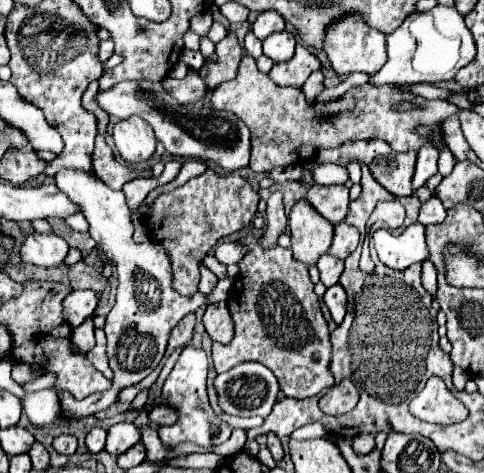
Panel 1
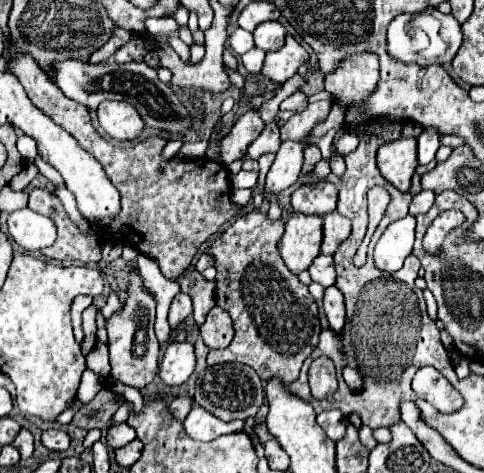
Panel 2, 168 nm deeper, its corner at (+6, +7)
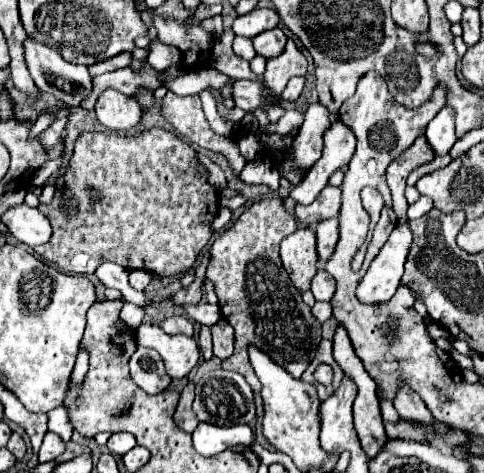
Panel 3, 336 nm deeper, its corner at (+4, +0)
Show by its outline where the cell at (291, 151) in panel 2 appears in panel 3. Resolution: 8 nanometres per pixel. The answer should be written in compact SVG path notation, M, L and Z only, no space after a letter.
M320 102L310 104L304 114L300 134L294 140L294 164L298 168L308 170L308 168L312 168L312 164L316 164L320 160L322 150L324 150L322 136L328 126L330 126L328 108Z

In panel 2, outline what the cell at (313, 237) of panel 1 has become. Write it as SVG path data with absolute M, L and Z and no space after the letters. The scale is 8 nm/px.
M292 213L286 221L286 231L278 243L280 255L292 273L310 267L322 243L322 217Z

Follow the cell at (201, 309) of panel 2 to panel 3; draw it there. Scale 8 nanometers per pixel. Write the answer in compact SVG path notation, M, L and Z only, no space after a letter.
M202 326L200 330L200 338L198 338L198 346L202 350L202 358L204 360L210 360L214 354L212 354L212 338L210 338L210 328L208 326Z

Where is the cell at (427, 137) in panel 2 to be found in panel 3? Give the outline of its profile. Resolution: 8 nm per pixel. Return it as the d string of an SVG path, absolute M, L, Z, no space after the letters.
M444 106L436 114L436 118L428 124L426 138L430 140L430 146L434 148L436 156L442 156L442 154L450 152L450 148L456 142L456 134L454 134L454 108Z

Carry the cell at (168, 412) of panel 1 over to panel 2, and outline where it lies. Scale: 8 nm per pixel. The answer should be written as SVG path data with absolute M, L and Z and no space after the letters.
M176 397L176 399L168 405L168 409L170 409L170 413L172 413L178 421L184 421L186 415L188 415L188 411L192 409L192 401L190 401L190 397Z

